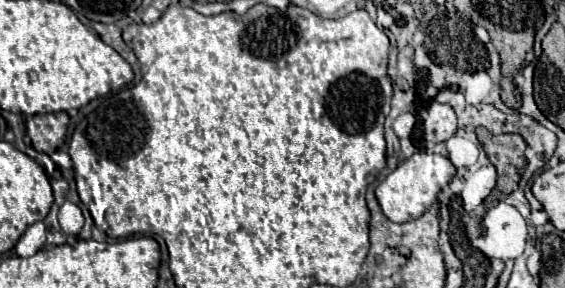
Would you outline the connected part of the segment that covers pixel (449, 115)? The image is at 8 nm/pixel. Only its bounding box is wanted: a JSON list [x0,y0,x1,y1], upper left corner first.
[424,101,456,145]

